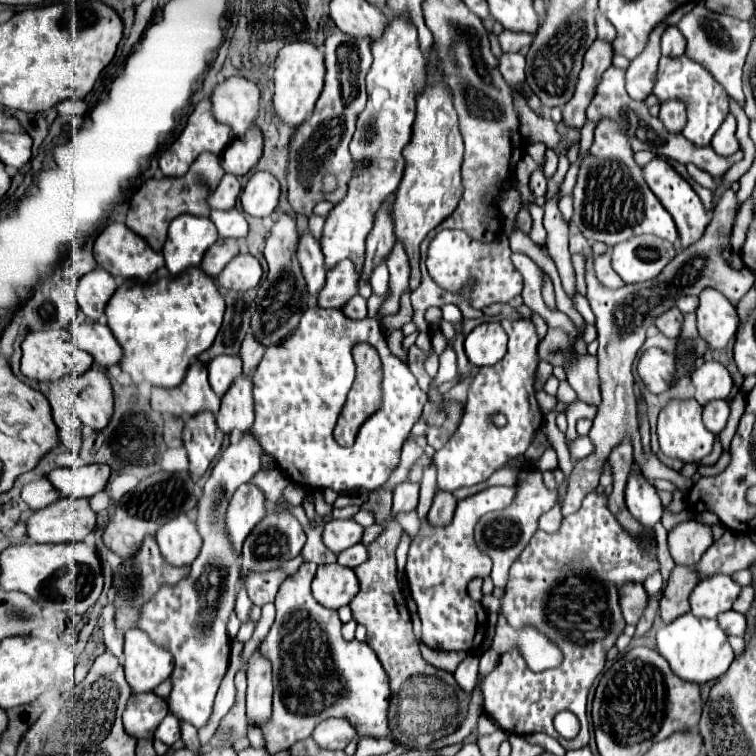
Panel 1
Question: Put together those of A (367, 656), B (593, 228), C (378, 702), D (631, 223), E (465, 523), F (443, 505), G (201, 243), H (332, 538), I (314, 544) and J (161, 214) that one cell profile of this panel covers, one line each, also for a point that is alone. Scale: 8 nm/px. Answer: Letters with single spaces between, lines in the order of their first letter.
A C
B D
E
F
G
H
I
J

